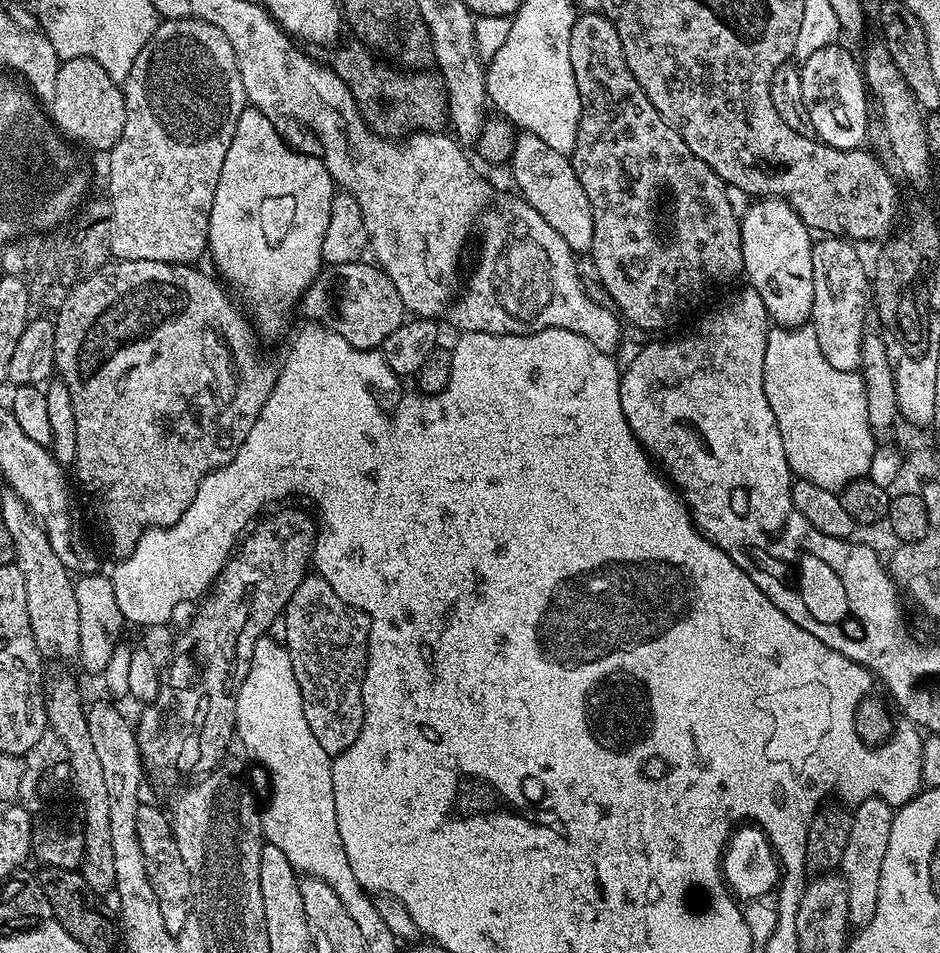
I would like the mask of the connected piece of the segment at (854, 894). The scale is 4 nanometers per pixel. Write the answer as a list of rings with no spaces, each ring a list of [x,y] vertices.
[[[871,796],[855,805],[852,812],[850,838],[846,841],[839,871],[848,887],[848,919],[853,925],[868,924],[878,910],[878,882],[882,874],[882,858],[886,858],[886,846],[890,843],[893,811],[893,805]]]

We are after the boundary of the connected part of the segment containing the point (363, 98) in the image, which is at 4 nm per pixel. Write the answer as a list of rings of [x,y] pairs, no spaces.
[[[392,68],[384,76],[344,76],[342,82],[350,86],[354,102],[368,123],[368,128],[378,135],[388,138],[392,132],[411,134],[414,132],[434,132],[445,127],[448,118],[448,93],[439,75],[428,70],[401,70],[392,76]]]

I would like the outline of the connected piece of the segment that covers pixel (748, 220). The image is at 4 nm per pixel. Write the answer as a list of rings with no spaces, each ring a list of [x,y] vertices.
[[[760,198],[755,202],[749,203],[746,214],[740,217],[740,237],[742,238],[742,258],[744,259],[743,275],[748,276],[747,283],[754,290],[758,290],[758,294],[762,294],[762,302],[766,302],[766,310],[768,311],[769,321],[773,325],[782,328],[802,328],[805,327],[812,319],[812,311],[814,310],[814,262],[812,261],[812,246],[814,243],[813,233],[802,222],[802,218],[794,209],[784,200],[775,198]]]

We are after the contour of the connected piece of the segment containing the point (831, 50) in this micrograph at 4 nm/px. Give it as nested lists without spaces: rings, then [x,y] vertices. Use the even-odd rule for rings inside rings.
[[[837,42],[822,46],[822,50],[810,54],[799,65],[802,102],[815,139],[835,148],[859,148],[868,136],[870,93],[864,83],[861,61],[857,57],[855,60],[842,45]]]

